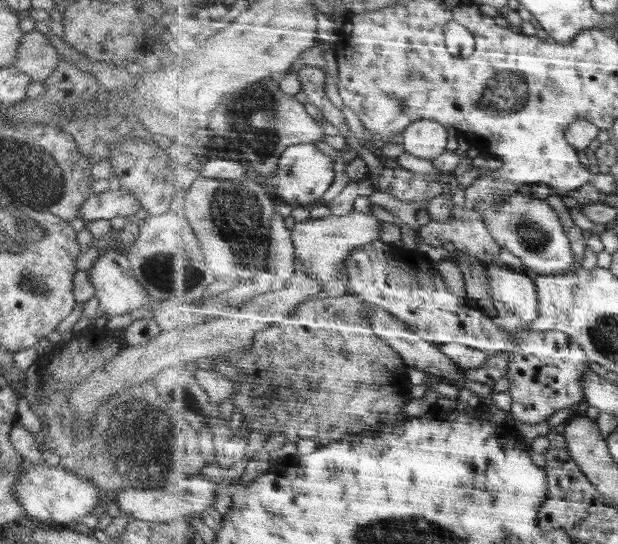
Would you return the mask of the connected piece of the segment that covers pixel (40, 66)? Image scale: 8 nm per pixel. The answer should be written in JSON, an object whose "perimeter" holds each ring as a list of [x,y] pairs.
{"perimeter":[[[39,31],[26,33],[18,46],[16,69],[28,74],[33,81],[46,80],[61,62],[61,54]]]}

